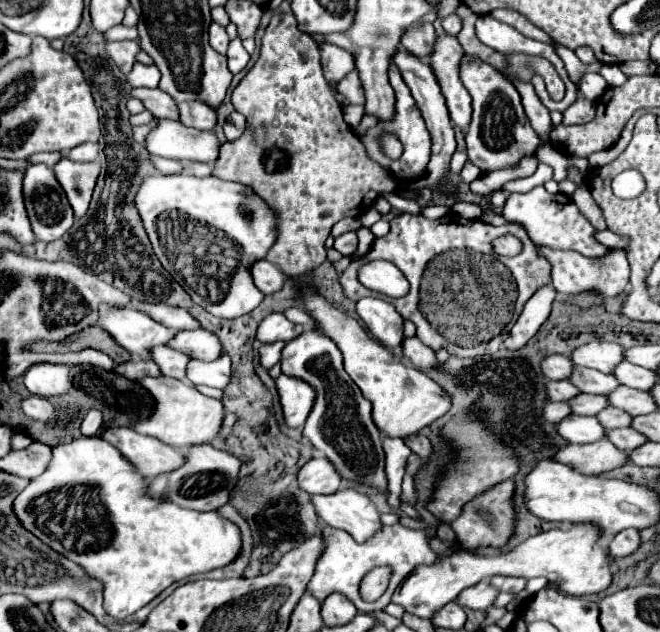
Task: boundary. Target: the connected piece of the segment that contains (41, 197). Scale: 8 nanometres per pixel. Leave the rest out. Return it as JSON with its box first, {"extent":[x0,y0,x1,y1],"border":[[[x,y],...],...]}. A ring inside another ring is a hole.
{"extent":[23,163,75,241],"border":[[[37,163],[37,165],[29,165],[25,171],[25,181],[23,181],[23,197],[25,197],[25,207],[31,219],[31,227],[33,233],[37,235],[39,241],[55,241],[61,239],[73,225],[75,215],[73,209],[65,197],[63,187],[59,185],[59,181],[55,179],[55,173],[51,167]],[[41,213],[43,213],[43,221],[41,221]]]}

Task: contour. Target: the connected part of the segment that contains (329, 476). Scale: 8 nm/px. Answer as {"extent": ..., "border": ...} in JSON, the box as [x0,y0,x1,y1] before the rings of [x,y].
{"extent":[297,457,343,495],"border":[[[315,457],[309,463],[305,463],[301,467],[297,479],[299,479],[299,487],[311,495],[315,495],[315,493],[329,495],[343,487],[341,475],[335,473],[329,459],[325,459],[325,457]]]}

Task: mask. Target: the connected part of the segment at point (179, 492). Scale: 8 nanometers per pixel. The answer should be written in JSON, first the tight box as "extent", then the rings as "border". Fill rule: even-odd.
{"extent":[149,445,243,511],"border":[[[197,445],[197,447],[189,449],[187,463],[181,469],[167,473],[167,475],[159,475],[153,483],[149,483],[149,493],[155,497],[163,497],[167,501],[173,501],[185,509],[213,511],[229,501],[229,493],[237,485],[241,465],[243,465],[241,459],[231,455],[229,451],[217,449],[213,445],[211,447]]]}

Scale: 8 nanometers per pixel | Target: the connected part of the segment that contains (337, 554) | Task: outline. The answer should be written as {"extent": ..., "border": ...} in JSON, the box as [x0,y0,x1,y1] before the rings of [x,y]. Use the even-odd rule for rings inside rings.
{"extent":[307,523,437,611],"border":[[[397,523],[393,527],[383,527],[367,543],[357,543],[355,539],[351,539],[349,533],[345,533],[341,529],[333,529],[333,527],[327,525],[327,527],[323,527],[325,549],[323,549],[323,555],[321,555],[317,567],[315,567],[315,575],[311,577],[307,589],[311,591],[311,595],[315,595],[315,599],[319,599],[319,603],[323,603],[323,599],[327,599],[327,595],[331,595],[331,593],[341,593],[349,601],[353,601],[359,611],[383,611],[389,605],[391,595],[397,589],[397,585],[417,565],[431,565],[431,563],[437,561],[435,551],[429,547],[429,541],[431,541],[433,535],[435,535],[435,527],[411,529],[411,527],[405,527],[405,525]],[[381,565],[389,565],[393,569],[391,583],[389,583],[387,591],[377,601],[367,603],[359,595],[359,583],[361,583],[361,579],[367,571],[371,571],[373,567],[381,567]]]}

